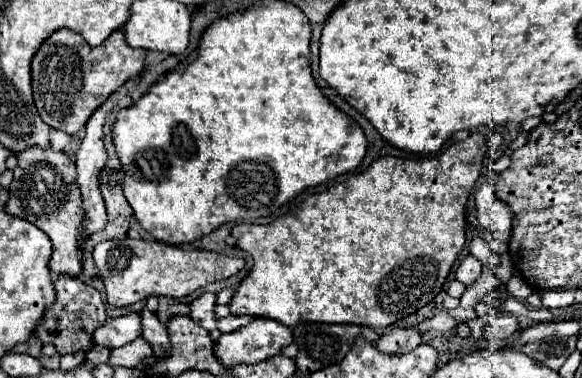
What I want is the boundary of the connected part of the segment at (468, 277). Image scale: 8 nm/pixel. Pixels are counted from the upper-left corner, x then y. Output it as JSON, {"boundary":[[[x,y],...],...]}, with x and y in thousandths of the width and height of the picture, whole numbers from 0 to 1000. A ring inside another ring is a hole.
{"boundary":[[[804,675],[801,685],[794,685],[790,706],[784,712],[784,738],[794,743],[797,754],[808,754],[808,749],[814,749],[814,743],[825,733],[825,722],[828,722],[825,690],[821,690],[818,680]]]}

